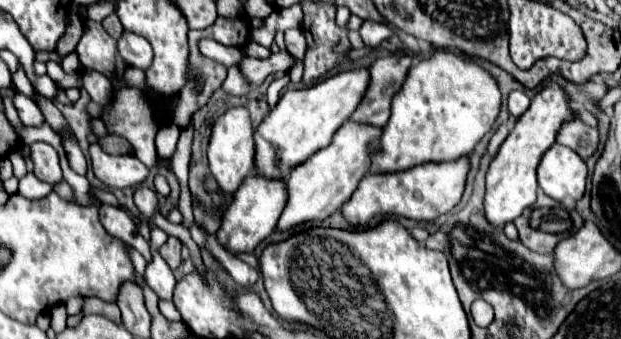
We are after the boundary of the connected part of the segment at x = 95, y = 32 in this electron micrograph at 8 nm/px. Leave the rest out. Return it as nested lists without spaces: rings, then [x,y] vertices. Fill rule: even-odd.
[[[87,20],[85,32],[77,44],[77,56],[87,70],[97,70],[109,78],[113,92],[127,88],[127,62],[117,52],[117,42],[103,30],[101,24]]]

